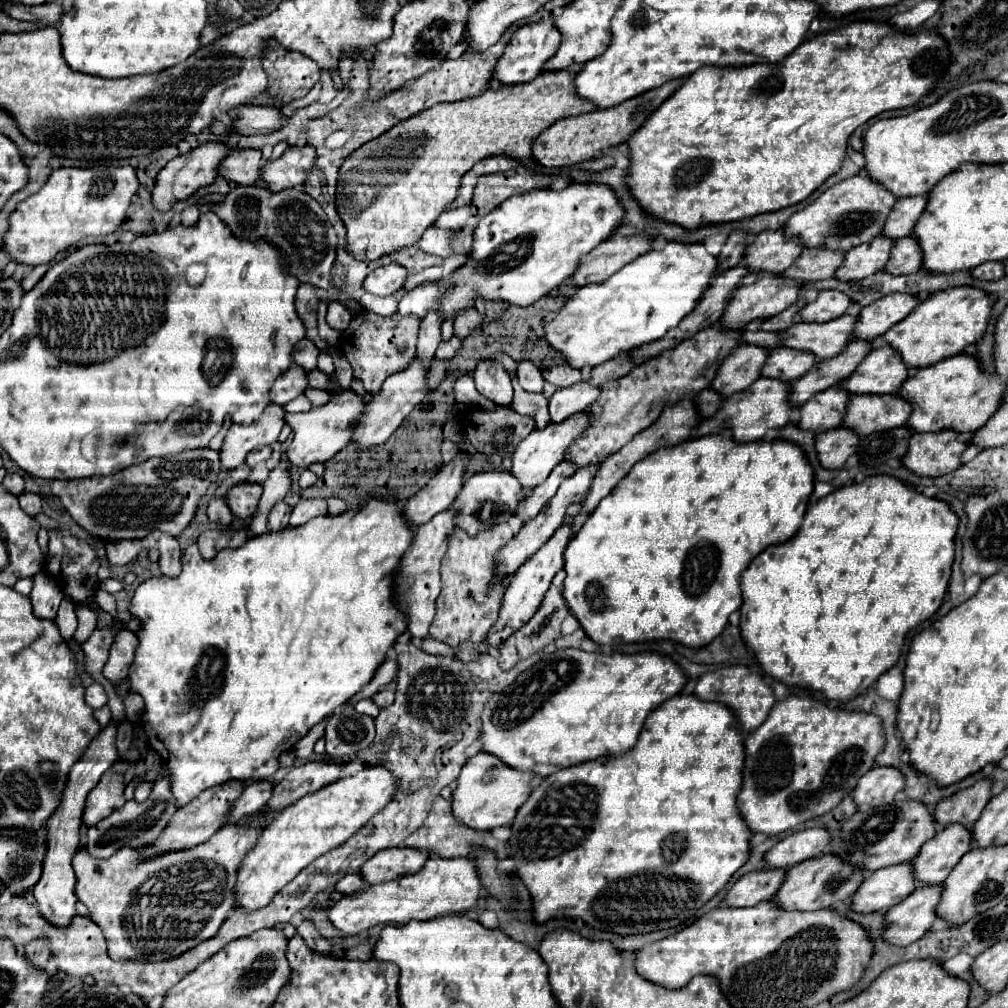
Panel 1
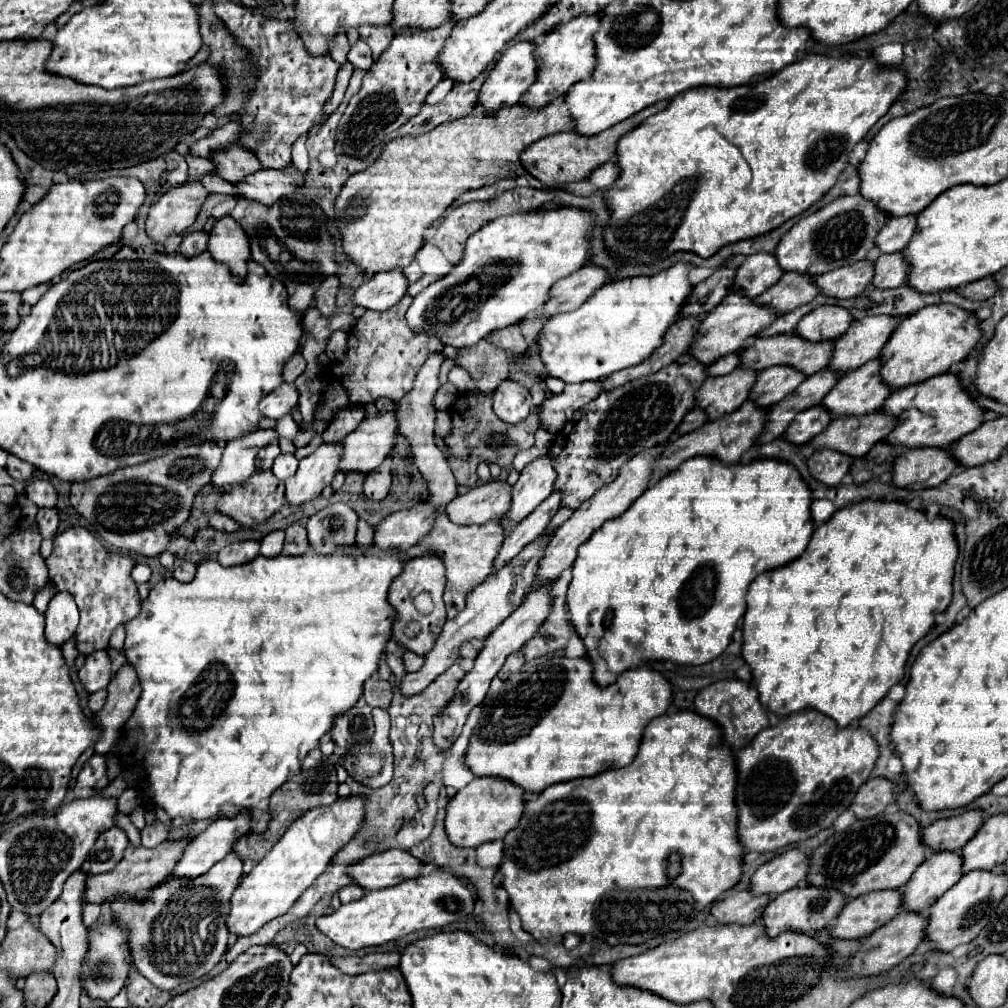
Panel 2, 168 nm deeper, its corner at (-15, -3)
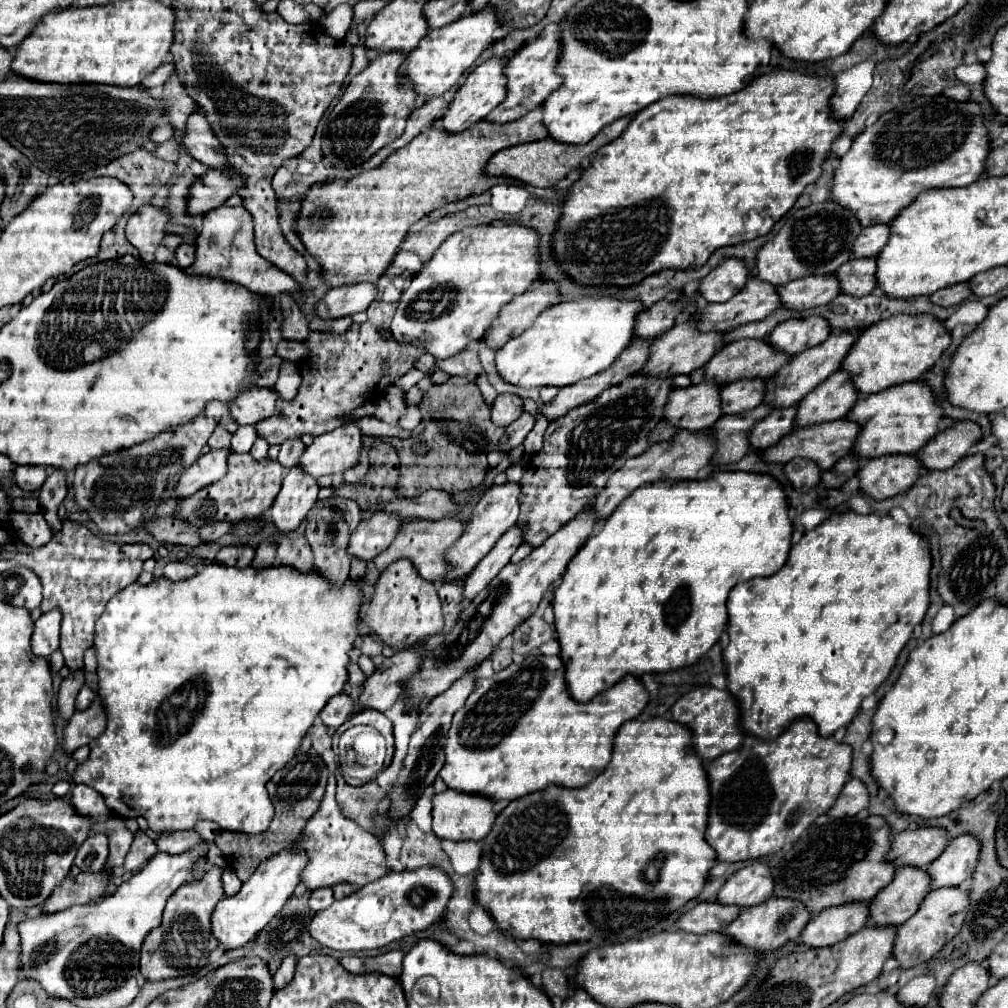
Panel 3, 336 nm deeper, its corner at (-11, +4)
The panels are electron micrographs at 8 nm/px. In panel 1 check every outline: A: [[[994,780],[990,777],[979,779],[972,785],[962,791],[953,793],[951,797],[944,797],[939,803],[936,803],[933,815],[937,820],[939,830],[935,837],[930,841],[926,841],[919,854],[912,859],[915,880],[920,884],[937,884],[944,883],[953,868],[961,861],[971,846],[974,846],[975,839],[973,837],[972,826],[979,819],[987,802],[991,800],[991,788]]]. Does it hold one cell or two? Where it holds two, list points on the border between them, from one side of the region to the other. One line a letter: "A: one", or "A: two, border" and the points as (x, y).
A: two, border (971, 828), (958, 822), (950, 822), (939, 829)

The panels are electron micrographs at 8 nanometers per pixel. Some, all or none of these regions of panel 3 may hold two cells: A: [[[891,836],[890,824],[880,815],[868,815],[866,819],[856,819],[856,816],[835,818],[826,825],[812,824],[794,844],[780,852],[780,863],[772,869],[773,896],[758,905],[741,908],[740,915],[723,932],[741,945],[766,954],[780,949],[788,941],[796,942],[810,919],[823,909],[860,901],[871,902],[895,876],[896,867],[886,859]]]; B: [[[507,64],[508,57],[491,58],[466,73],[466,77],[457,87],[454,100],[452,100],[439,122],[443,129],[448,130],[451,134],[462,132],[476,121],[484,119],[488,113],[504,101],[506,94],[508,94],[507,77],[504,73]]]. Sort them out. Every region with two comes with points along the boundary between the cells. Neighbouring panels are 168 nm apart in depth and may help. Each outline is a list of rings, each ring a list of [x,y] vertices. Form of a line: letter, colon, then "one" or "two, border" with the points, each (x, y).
A: two, border (773, 896), (798, 899), (814, 914)
B: one

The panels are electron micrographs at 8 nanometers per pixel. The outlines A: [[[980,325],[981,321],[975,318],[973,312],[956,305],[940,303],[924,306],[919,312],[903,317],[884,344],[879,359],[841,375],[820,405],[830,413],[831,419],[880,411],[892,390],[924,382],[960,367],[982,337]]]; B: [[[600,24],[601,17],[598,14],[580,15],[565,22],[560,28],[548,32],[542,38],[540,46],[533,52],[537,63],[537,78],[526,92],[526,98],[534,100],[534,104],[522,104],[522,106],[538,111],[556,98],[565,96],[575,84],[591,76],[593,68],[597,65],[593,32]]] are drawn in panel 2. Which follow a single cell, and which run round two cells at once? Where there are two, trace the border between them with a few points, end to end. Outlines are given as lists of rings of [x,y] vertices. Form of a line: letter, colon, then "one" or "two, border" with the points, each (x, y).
A: two, border (879, 359), (879, 376), (881, 381), (891, 390)
B: one

